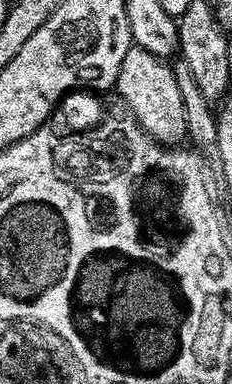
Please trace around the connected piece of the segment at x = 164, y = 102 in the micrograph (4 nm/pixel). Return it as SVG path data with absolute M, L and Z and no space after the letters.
M132 44L129 52L125 52L125 60L121 60L121 72L117 72L114 89L125 100L144 132L156 142L179 144L187 138L184 101L172 67L164 59Z

